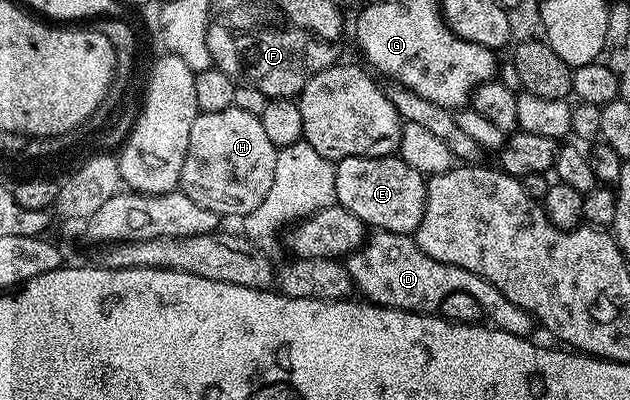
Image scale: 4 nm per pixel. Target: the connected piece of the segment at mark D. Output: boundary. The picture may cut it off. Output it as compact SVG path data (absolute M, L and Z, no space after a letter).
M373 230L366 246L347 256L346 266L355 286L364 290L367 302L378 307L395 307L397 311L439 312L442 301L450 293L470 293L478 305L490 316L491 326L497 331L531 336L534 328L532 314L510 301L501 291L494 289L490 281L470 273L470 269L458 269L458 265L446 265L434 261L416 243L412 235L399 235L389 231Z

